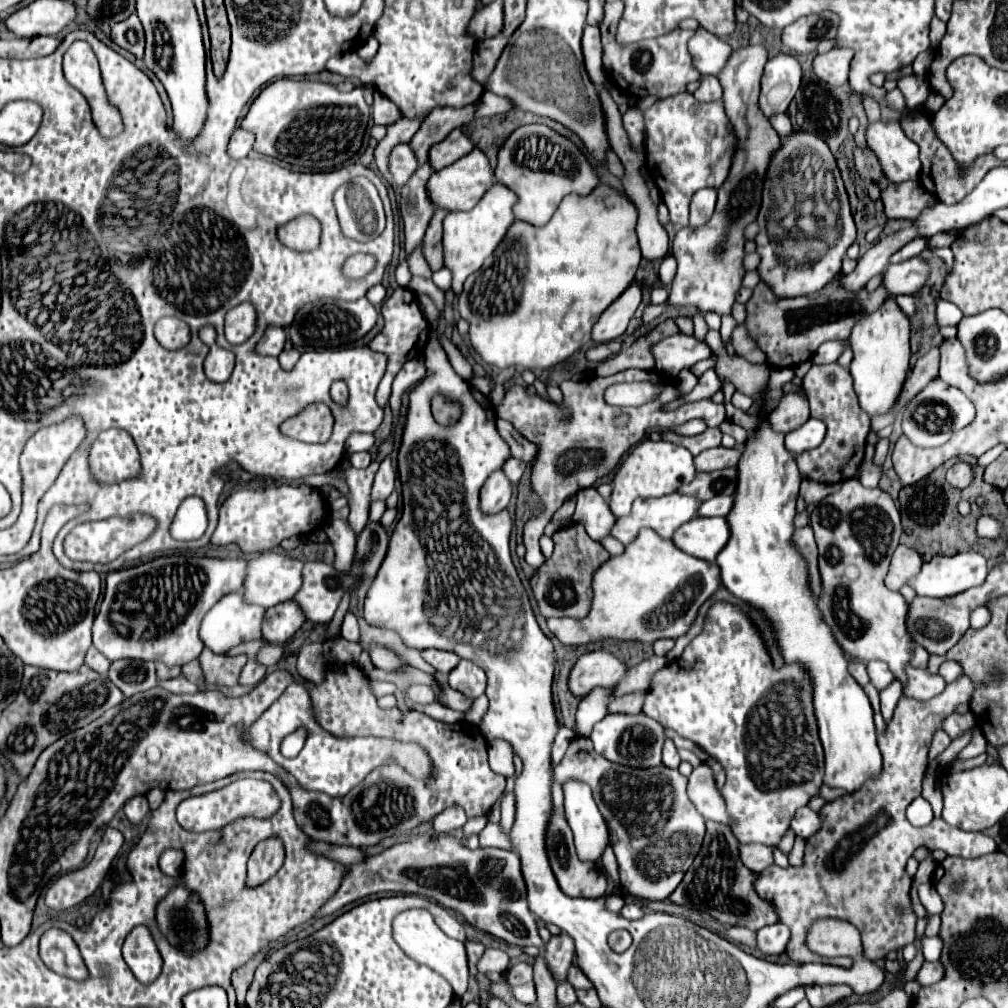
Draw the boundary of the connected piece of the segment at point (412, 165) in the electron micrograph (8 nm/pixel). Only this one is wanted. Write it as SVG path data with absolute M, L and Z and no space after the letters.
M397 144L389 154L389 172L397 186L403 186L411 174L417 170L417 158L409 144Z

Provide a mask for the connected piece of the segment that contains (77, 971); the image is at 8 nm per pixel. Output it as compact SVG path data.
M49 928L43 936L41 936L41 960L57 974L71 978L71 980L87 980L89 978L89 970L85 966L85 962L81 960L79 948L77 944L73 944L73 938L59 930L59 928Z

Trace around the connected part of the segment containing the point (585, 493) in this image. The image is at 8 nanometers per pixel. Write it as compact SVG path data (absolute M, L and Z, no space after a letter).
M595 488L581 490L577 494L577 508L573 514L573 522L583 524L587 534L593 540L609 536L609 528L615 524L615 516L609 510L609 504L597 494Z

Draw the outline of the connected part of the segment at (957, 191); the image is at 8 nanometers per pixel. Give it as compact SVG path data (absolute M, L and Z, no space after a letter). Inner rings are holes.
M923 110L923 112L917 112L915 116L903 118L903 120L901 120L901 128L903 128L903 132L921 148L921 164L923 164L921 176L919 176L921 184L923 184L931 194L935 194L943 204L947 204L947 206L961 202L961 200L983 180L983 177L991 168L1005 164L1005 162L999 160L995 154L985 154L985 156L979 156L979 158L975 160L975 164L969 168L969 176L967 176L967 178L957 178L957 176L955 176L955 174L957 174L957 164L953 162L951 152L947 150L947 146L941 144L941 140L937 138L937 132L935 132L935 128L933 128L933 116L931 116L931 112ZM927 166L929 166L929 178L927 178Z

